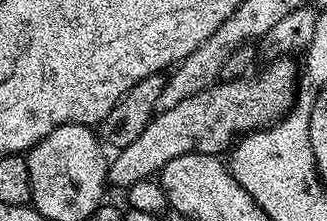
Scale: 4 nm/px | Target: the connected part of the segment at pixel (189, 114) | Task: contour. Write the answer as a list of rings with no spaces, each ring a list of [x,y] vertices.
[[[289,57],[273,59],[256,75],[253,73],[230,82],[219,81],[210,89],[174,104],[173,108],[157,111],[136,140],[121,147],[116,156],[113,155],[108,165],[108,182],[127,190],[134,183],[157,175],[176,156],[219,155],[239,134],[251,133],[279,121],[295,102],[298,66],[293,62]]]

